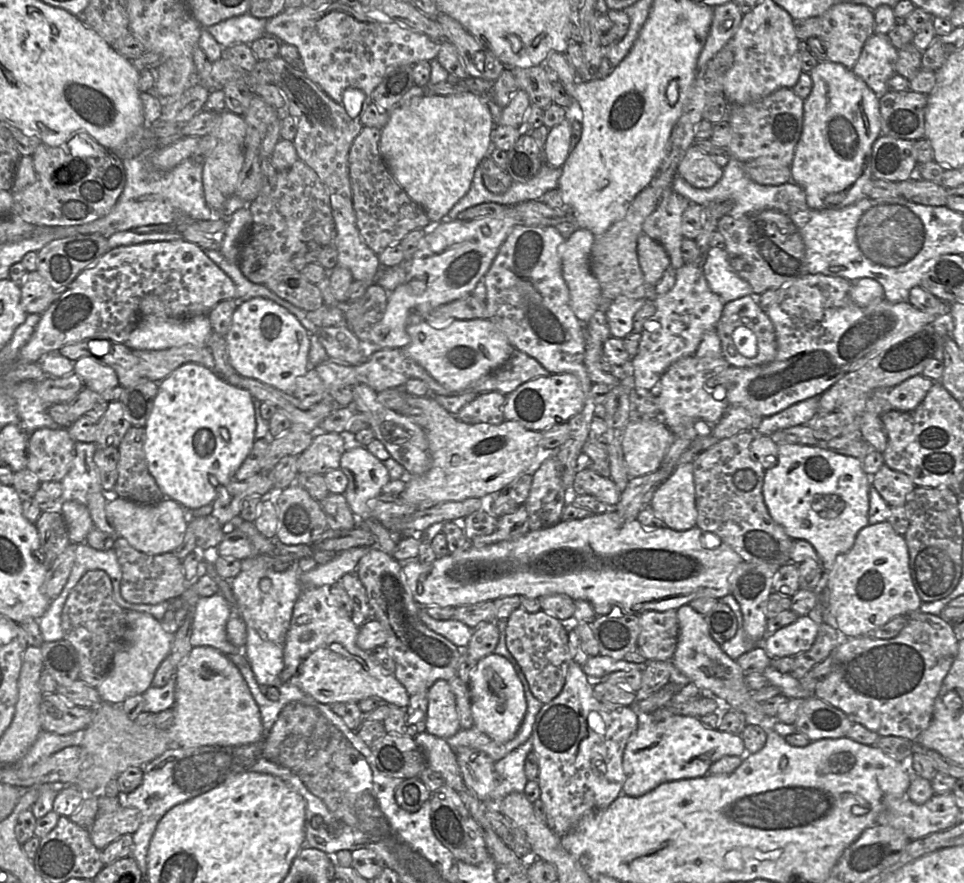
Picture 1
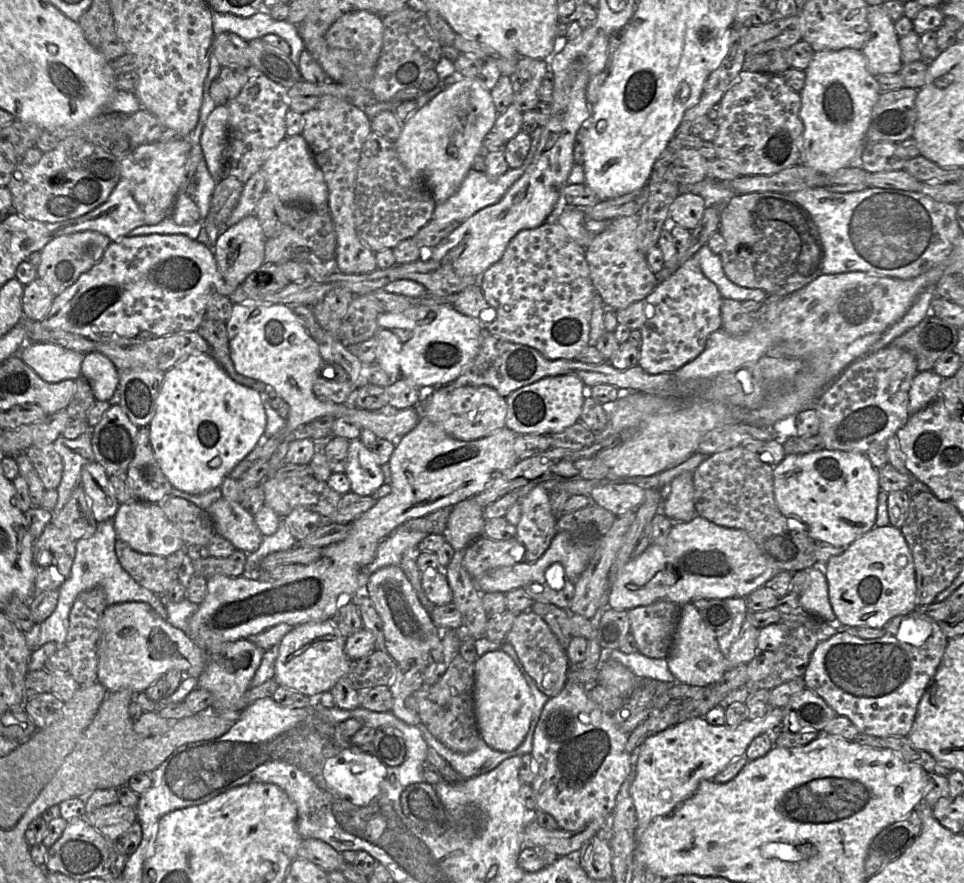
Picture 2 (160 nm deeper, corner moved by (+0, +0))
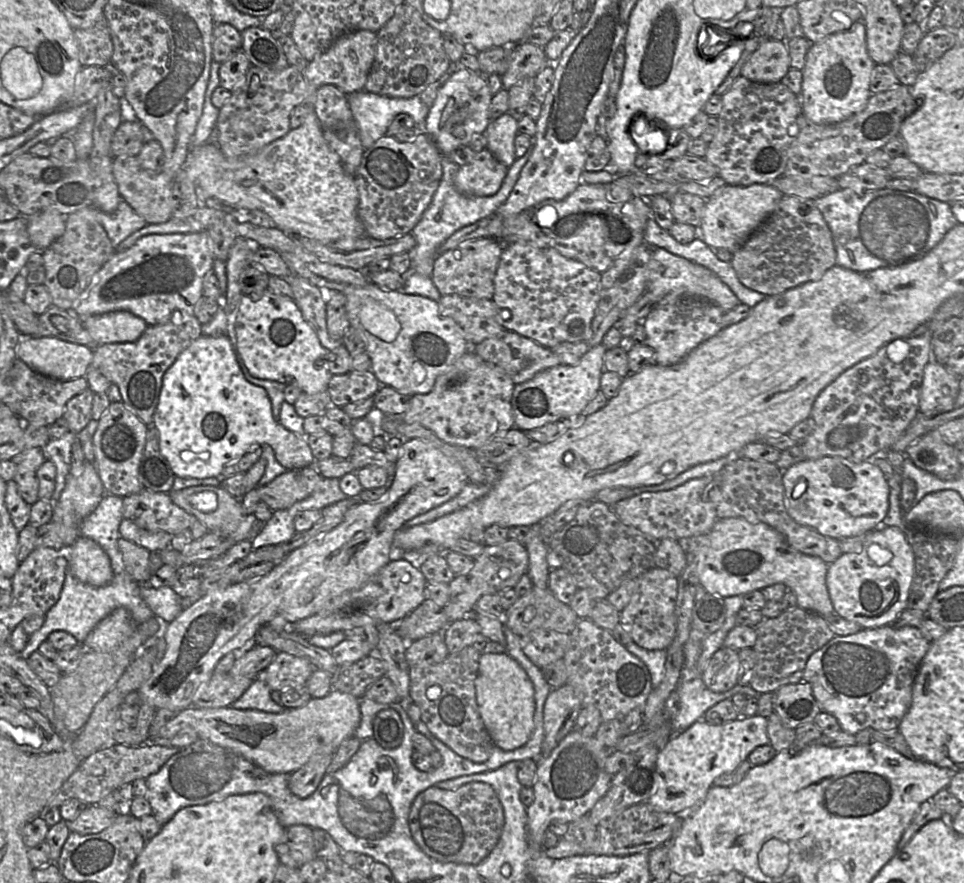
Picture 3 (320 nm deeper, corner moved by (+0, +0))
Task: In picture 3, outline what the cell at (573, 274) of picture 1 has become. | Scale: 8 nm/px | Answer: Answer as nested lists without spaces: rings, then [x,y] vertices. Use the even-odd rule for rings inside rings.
[[[600,343],[591,347],[576,365],[559,364],[538,372],[526,382],[515,384],[511,398],[514,427],[528,431],[581,413],[600,390],[605,352],[606,348]]]

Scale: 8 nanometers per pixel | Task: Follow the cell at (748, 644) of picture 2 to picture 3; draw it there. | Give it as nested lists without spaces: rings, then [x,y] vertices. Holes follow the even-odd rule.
[[[720,648],[702,674],[705,685],[713,692],[725,692],[738,684],[741,662],[738,651]]]

